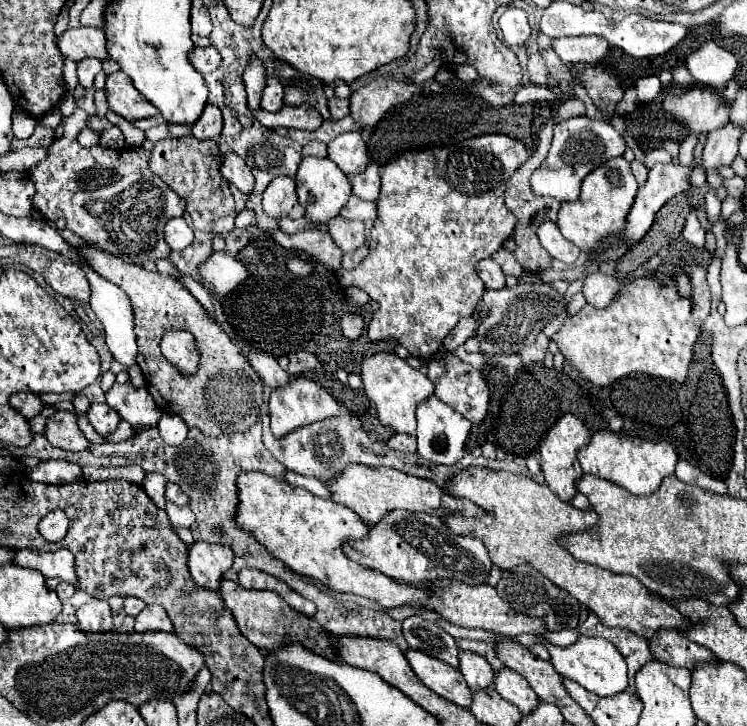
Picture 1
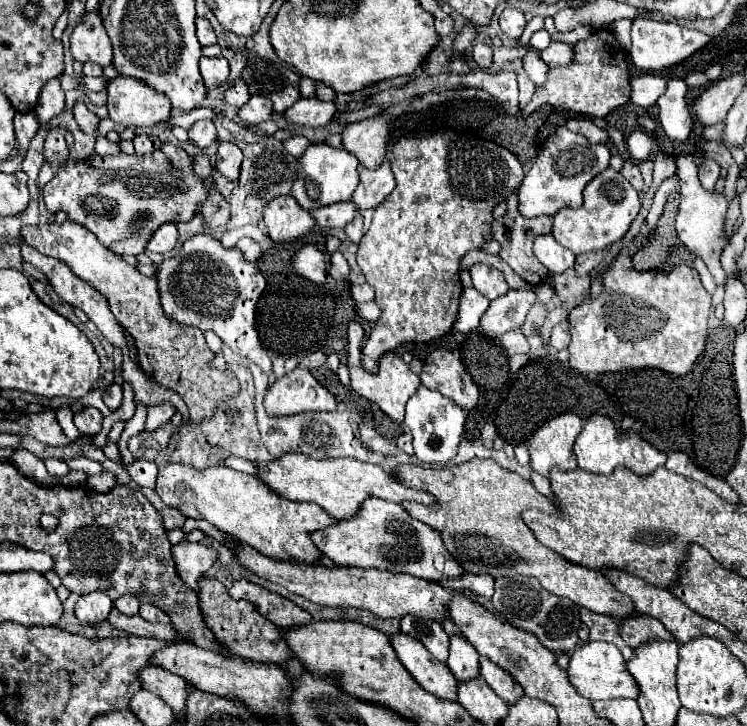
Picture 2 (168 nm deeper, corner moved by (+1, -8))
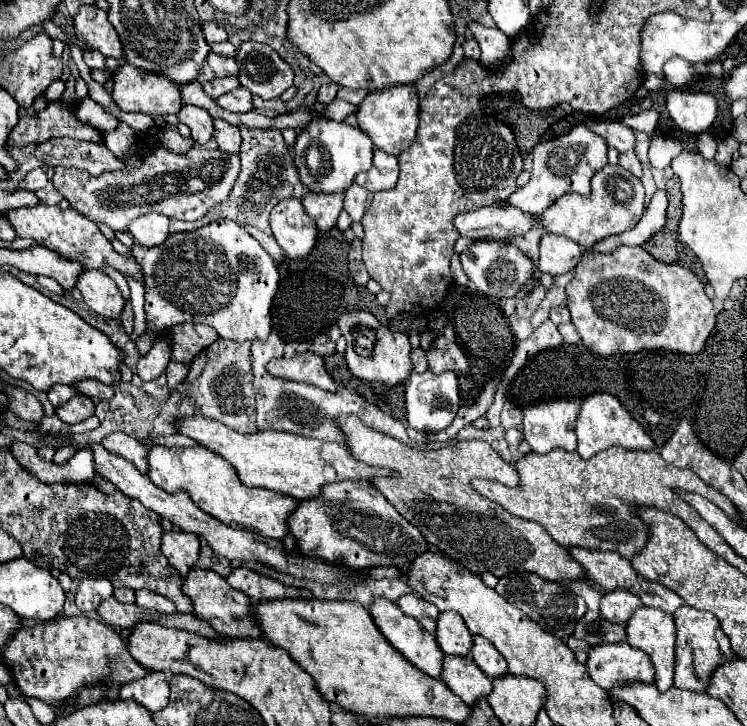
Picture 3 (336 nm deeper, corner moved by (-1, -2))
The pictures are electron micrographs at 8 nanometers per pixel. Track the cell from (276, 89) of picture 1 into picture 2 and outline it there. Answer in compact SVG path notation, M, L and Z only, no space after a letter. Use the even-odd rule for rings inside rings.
M252 96L250 102L246 106L242 106L242 110L240 110L242 122L252 124L252 126L266 122L266 120L272 120L272 114L274 114L272 102L262 96Z

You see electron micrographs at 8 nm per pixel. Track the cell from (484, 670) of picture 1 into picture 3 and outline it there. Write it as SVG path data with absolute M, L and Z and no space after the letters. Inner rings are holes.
M442 612L436 620L436 642L444 654L468 656L472 634L464 628L464 620L456 612Z

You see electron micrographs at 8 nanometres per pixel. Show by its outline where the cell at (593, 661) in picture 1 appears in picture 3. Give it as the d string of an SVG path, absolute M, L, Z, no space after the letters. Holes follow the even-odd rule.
M628 642L600 644L600 648L592 648L586 666L592 680L604 690L622 682L654 682L650 656L644 656L642 650L632 648Z

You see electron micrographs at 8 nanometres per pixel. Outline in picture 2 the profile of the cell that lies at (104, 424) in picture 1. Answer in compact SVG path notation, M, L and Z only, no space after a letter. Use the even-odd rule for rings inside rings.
M82 408L78 414L74 414L74 424L76 428L86 434L86 436L96 436L100 430L102 430L102 412L98 408Z

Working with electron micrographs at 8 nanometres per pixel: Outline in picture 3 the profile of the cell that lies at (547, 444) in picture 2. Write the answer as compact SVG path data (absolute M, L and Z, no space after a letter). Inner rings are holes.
M550 400L524 408L522 432L534 452L550 452L554 448L576 450L574 422L580 410L580 400Z

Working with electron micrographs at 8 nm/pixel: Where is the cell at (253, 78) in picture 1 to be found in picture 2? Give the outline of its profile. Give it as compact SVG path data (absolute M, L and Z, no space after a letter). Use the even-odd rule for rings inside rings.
M242 80L234 82L232 88L226 90L226 102L232 104L232 106L236 106L236 108L242 108L248 100L250 100L250 92L248 92L246 82L242 82Z

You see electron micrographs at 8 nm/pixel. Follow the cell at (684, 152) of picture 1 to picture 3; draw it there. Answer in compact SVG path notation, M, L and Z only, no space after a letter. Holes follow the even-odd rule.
M618 246L608 254L594 250L584 252L574 268L574 278L566 286L566 300L572 324L582 336L582 342L598 356L658 350L664 348L664 344L666 350L696 354L706 344L717 318L712 300L704 292L704 284L692 270L678 264L664 264L642 246Z

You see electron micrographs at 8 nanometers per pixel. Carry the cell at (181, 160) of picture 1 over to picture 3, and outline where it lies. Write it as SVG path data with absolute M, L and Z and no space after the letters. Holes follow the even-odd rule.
M50 138L36 146L36 158L50 168L58 166L74 166L78 170L86 170L92 176L100 176L108 170L120 170L124 162L116 158L104 144L84 142L74 138Z

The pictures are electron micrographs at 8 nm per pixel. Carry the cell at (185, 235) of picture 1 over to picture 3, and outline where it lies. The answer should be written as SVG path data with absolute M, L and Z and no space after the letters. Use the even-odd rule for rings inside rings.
M144 214L140 218L136 218L130 226L128 226L128 234L134 238L134 242L138 242L140 246L158 246L168 238L168 218L160 216L160 214Z

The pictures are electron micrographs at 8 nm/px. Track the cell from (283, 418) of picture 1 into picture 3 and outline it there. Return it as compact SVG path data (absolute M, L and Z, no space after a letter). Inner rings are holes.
M312 352L294 354L292 358L284 358L284 356L274 358L268 364L268 372L272 372L272 376L280 376L280 378L288 378L288 380L310 382L328 392L336 390L332 376L324 368L324 360Z

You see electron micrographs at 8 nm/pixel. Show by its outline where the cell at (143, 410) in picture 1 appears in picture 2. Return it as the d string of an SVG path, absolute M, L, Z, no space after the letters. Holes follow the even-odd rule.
M112 384L108 386L106 390L106 396L104 396L104 404L110 408L110 410L118 410L120 404L122 404L122 386L120 384Z

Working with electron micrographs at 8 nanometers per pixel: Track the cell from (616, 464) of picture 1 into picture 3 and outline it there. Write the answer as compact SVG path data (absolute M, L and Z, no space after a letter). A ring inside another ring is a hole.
M592 394L582 402L578 418L576 418L576 436L578 436L576 450L578 450L580 458L584 458L584 460L592 458L594 454L598 454L610 446L622 446L622 448L630 448L630 450L656 448L652 438L642 430L642 426L610 394Z

